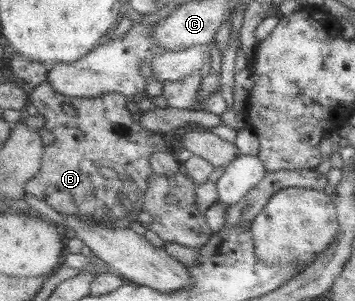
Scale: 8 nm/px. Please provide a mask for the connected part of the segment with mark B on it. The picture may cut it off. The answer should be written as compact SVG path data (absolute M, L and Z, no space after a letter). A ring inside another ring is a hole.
M50 82L34 89L31 103L47 118L45 130L56 138L55 144L47 144L41 173L27 184L27 194L46 204L63 216L77 216L107 228L129 228L133 222L139 222L139 214L147 204L147 192L151 187L151 178L155 176L151 156L157 152L173 152L165 134L155 133L145 128L136 112L131 112L127 104L128 96L123 92L110 92L101 96L67 96L60 93ZM73 104L78 114L71 116L65 112L65 106Z

